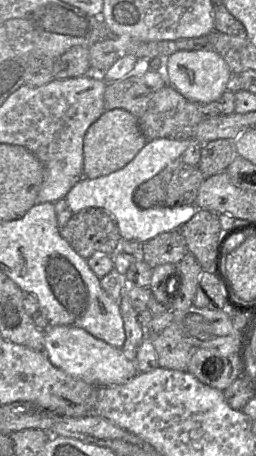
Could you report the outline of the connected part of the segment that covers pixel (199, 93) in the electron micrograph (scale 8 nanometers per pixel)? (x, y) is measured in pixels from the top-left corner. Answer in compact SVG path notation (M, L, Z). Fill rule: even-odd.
M215 50L176 51L165 59L165 75L168 85L185 98L201 103L218 101L226 91L233 75L225 60Z

